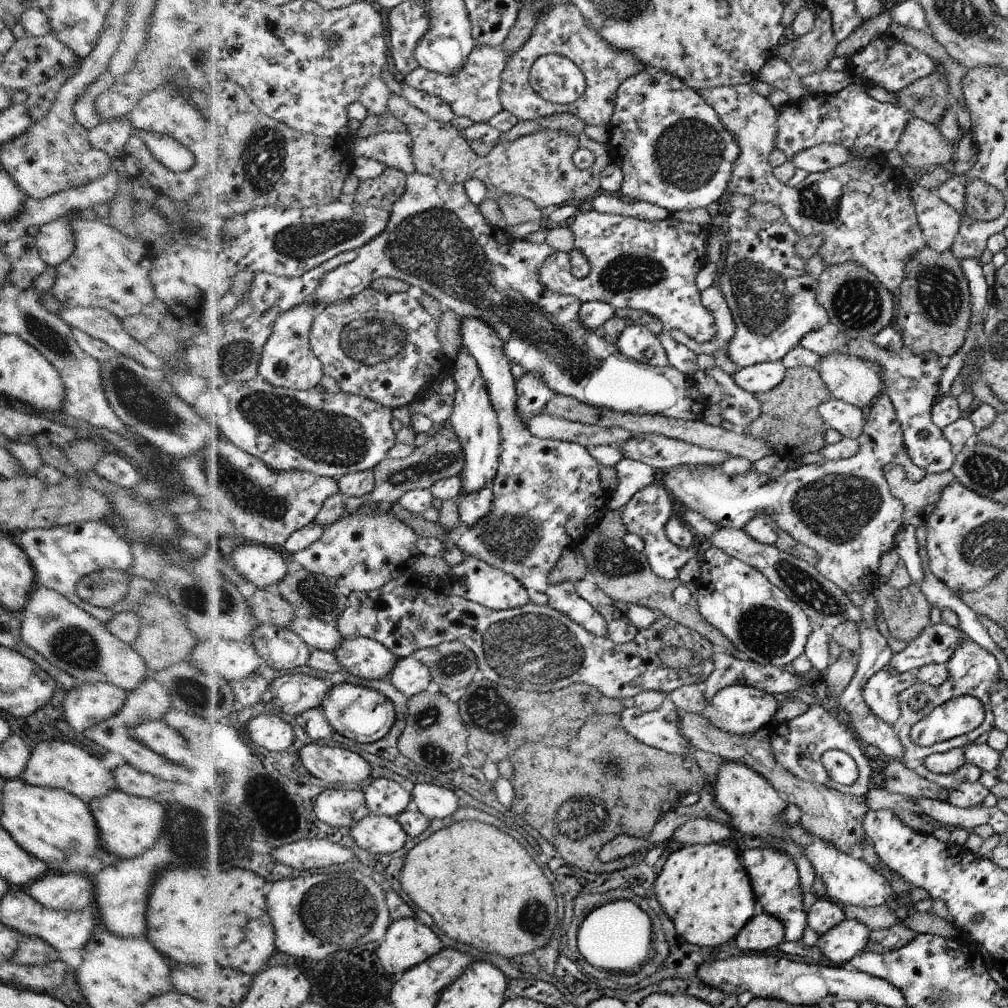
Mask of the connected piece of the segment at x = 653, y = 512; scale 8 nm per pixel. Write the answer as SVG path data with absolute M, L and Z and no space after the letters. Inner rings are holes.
M655 483L637 491L622 510L622 521L628 527L628 532L639 535L645 540L645 550L642 553L647 556L651 570L657 576L668 581L679 578L682 568L691 558L696 557L695 549L698 547L697 541L690 549L682 549L668 540L665 527L674 514L675 504L670 492L664 489L662 485Z

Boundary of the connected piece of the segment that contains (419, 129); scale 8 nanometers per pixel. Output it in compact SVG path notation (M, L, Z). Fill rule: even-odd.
M393 94L389 108L403 125L407 125L415 141L414 166L419 172L460 185L470 179L478 179L484 183L488 199L496 200L506 195L522 196L534 202L538 209L550 211L564 202L584 201L596 194L601 188L600 172L611 164L606 144L590 140L583 129L576 136L570 136L562 130L542 130L528 134L512 142L497 144L482 158L472 151L467 140L452 124L439 122L422 113L404 96ZM581 147L590 150L594 156L594 163L587 170L579 170L572 159L574 152Z

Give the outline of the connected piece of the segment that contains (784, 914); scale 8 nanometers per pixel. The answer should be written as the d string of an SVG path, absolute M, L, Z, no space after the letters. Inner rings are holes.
M777 848L746 849L743 855L744 867L751 875L753 890L758 900L758 911L774 915L785 924L785 941L798 941L803 938L807 923L807 909L804 905L804 892L796 864L787 854Z

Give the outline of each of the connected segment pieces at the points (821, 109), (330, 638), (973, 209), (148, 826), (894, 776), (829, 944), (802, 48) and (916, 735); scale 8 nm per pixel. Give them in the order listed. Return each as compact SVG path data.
M853 83L835 94L814 94L800 102L792 101L788 109L778 111L777 148L791 160L802 150L821 143L858 147L864 153L887 154L897 149L908 122L914 116L905 107L880 103L869 96L864 84Z
M318 616L298 618L291 627L313 650L338 652L345 642L336 624L330 624Z
M982 180L967 183L967 205L964 212L980 221L992 221L1005 210L1005 197L996 188Z
M119 790L92 800L88 806L99 830L99 842L112 857L118 859L138 857L149 850L163 830L167 812L158 802Z
M888 759L885 773L886 778L881 789L916 798L927 797L938 801L948 801L949 792L946 789L915 774L903 763L896 763Z
M845 919L820 935L817 947L832 964L842 966L865 951L871 932L863 923L855 919Z
M823 8L815 15L811 32L798 37L791 25L788 26L777 57L789 65L790 73L801 79L827 69L828 62L835 57L837 45L832 29L832 15L828 9Z
M974 696L954 698L934 708L911 727L911 740L922 747L966 735L983 725L986 706Z

